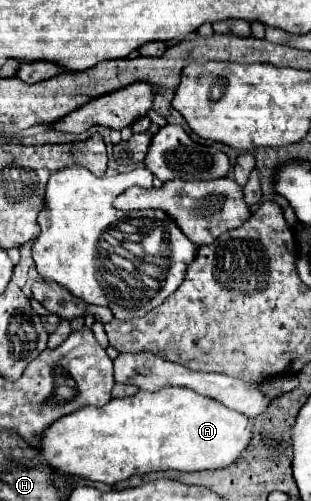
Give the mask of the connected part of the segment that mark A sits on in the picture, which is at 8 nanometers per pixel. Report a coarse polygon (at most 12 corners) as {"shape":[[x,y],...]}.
{"shape":[[191,388],[87,406],[43,462],[115,484],[231,466],[253,418]]}

